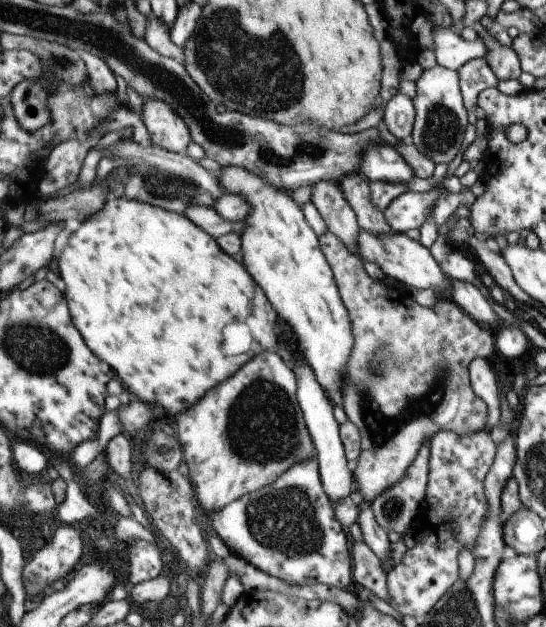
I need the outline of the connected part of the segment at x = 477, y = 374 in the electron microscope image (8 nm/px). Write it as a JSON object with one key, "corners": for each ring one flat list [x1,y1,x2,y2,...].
{"corners":[[477,358,471,362,470,376,473,389,478,396,485,400,487,407,487,425,493,427,499,421,499,401,497,401,497,391,495,391,495,377,493,371,489,369,485,358]]}

